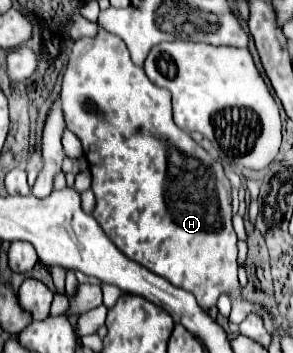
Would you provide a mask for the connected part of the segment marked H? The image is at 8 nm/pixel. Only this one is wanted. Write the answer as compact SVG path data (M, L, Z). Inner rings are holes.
M99 29L95 39L83 37L75 41L63 75L61 109L67 127L81 139L85 157L91 165L91 187L97 197L93 217L117 249L123 251L125 243L125 255L131 261L161 275L175 287L191 291L205 309L213 307L221 293L231 293L233 309L229 322L240 324L245 315L257 313L263 317L267 331L273 333L273 321L267 311L261 305L247 303L239 297L237 235L231 225L231 185L223 167L175 125L171 115L171 93L155 87L147 79L143 67L137 67L131 61L123 39Z

